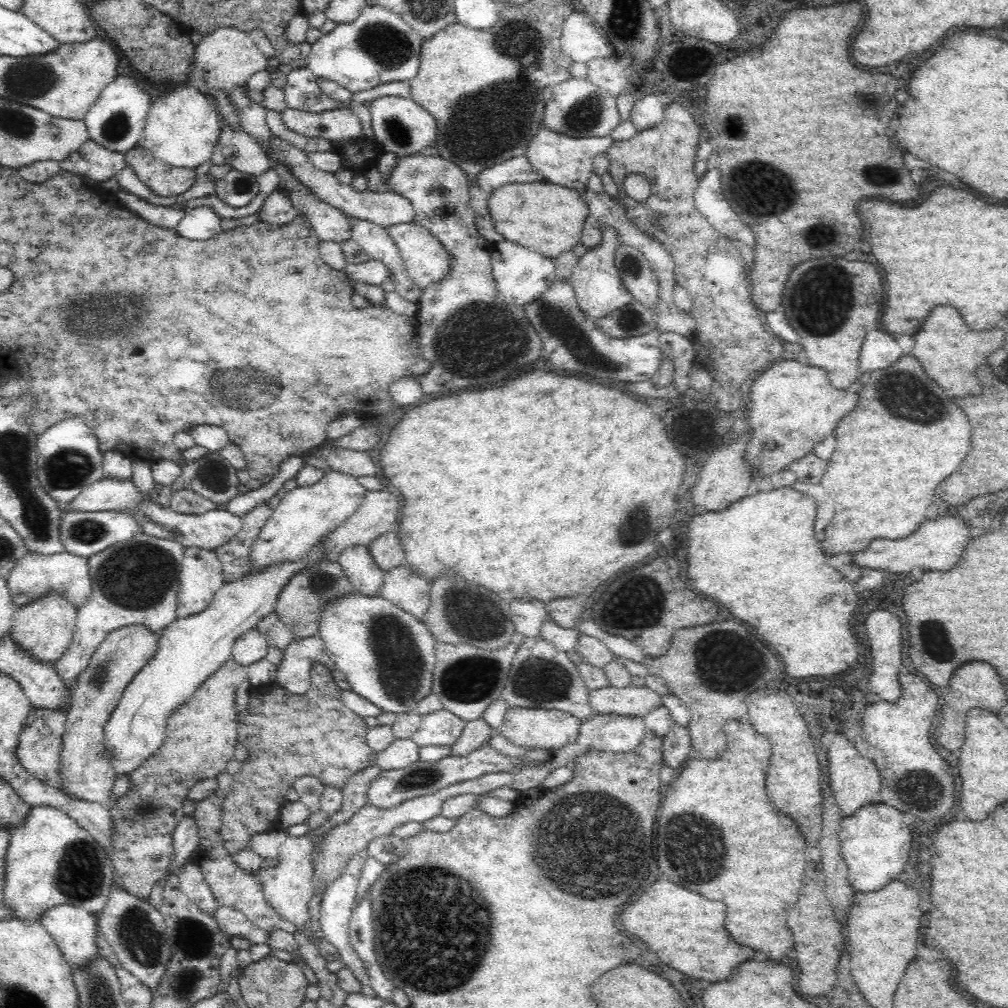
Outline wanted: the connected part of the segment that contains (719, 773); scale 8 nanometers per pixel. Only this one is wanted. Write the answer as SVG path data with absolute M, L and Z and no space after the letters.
M737 718L726 719L723 731L727 736L727 749L723 752L720 760L687 760L680 768L677 777L669 783L666 795L661 799L662 808L660 808L660 814L656 818L656 846L658 846L656 862L658 862L660 872L664 872L678 886L684 886L688 890L694 890L696 894L700 894L700 896L704 896L708 900L720 900L720 902L724 902L726 904L726 930L730 932L730 936L738 944L748 946L748 948L754 948L754 950L760 950L764 954L778 954L778 952L780 954L784 952L785 954L787 952L786 948L790 949L794 947L792 934L790 934L788 924L786 924L786 914L794 906L794 902L798 900L798 894L800 894L800 888L802 888L804 866L808 863L804 860L804 850L808 848L808 844L804 844L804 838L800 836L800 832L798 832L798 828L796 828L796 824L792 822L792 819L784 816L782 812L774 810L772 802L766 796L764 776L766 776L768 762L770 762L770 744L768 744L768 740L762 734L758 734L756 729L750 726L750 723L741 724Z

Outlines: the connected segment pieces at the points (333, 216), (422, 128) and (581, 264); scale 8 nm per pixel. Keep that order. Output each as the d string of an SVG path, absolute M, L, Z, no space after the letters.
M284 165L272 167L279 176L278 190L285 192L299 212L304 212L319 241L333 241L342 245L352 240L352 225L342 211L318 199L310 189L292 177L288 167Z
M381 97L372 101L368 107L372 115L375 140L384 151L406 157L435 145L436 119L411 98Z
M601 227L602 244L594 250L589 250L580 257L571 274L570 282L573 287L578 306L593 320L604 318L610 311L618 310L618 307L626 306L635 300L628 290L622 285L615 256L619 248L619 239L614 230Z

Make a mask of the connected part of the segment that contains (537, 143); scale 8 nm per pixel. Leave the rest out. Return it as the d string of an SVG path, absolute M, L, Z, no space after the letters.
M544 127L537 130L524 150L528 157L530 167L538 173L538 180L551 182L558 186L565 186L569 189L587 187L588 178L593 172L593 162L596 155L606 152L613 143L611 135L593 136L588 138L572 138L566 135L552 133Z

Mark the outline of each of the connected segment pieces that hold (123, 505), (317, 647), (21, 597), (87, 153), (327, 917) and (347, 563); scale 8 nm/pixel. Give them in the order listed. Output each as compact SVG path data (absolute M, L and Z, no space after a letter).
M104 476L84 489L75 500L66 505L66 508L82 512L122 511L134 517L134 521L140 525L140 532L156 538L176 541L184 548L194 547L215 551L219 546L234 538L241 529L241 517L228 512L224 507L218 507L204 514L190 515L174 512L169 506L160 506L152 501L151 495L142 497L142 493L138 492L131 478L120 480Z
M319 635L303 639L294 638L294 640L282 651L282 660L277 665L275 680L288 694L304 695L311 687L309 672L310 666L312 666L314 662L321 662L328 669L335 668L334 661L328 654L324 641Z
M28 551L24 558L18 560L6 578L13 604L17 607L24 606L24 604L44 596L46 592L55 590L61 592L62 596L79 607L92 592L86 560L87 558L74 556L66 551L56 552L56 554L38 554Z
M94 141L85 142L78 152L59 163L61 170L88 179L96 186L115 178L125 166L124 153L110 151Z
M366 851L356 853L352 857L352 860L345 866L342 874L338 878L335 878L334 882L325 888L321 897L321 915L319 919L325 938L330 944L336 947L336 950L341 957L340 962L346 965L351 970L352 975L358 979L358 983L360 983L360 993L370 998L378 998L379 996L370 984L370 977L366 965L352 948L349 939L349 918L351 917L351 912L355 906L362 868L368 857Z
M365 546L347 548L340 554L337 561L354 585L356 592L368 597L383 596L384 572L370 557Z

